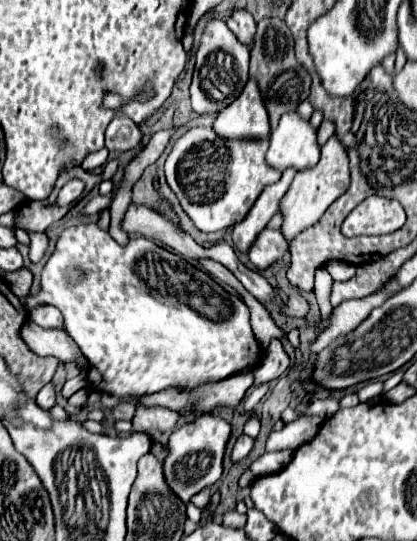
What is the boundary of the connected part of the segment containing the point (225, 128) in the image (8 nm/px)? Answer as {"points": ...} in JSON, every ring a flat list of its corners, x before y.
{"points":[[254,78,246,82,242,94,230,106,218,112,214,130,222,138,268,138,268,112]]}

